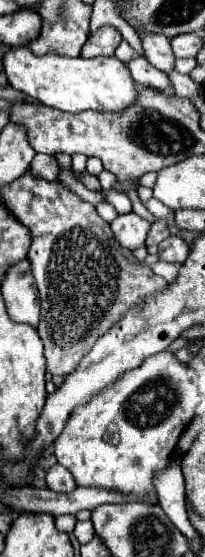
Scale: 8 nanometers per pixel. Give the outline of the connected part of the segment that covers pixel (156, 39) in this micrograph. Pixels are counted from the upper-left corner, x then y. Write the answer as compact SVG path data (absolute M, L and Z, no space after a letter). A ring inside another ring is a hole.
M161 34L143 36L143 50L145 50L145 58L161 72L169 74L175 70L175 56L173 56L171 44L165 36L161 36Z

